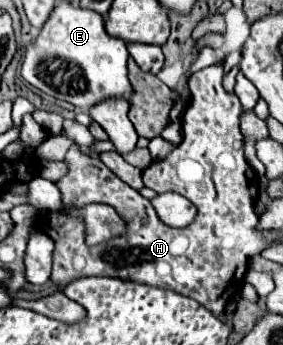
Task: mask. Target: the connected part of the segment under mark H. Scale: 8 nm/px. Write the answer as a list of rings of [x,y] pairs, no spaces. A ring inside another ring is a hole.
[[[222,65],[206,67],[190,77],[192,97],[182,121],[184,141],[168,157],[150,163],[144,171],[146,187],[156,193],[176,191],[196,205],[198,213],[188,227],[172,229],[162,225],[150,201],[124,181],[118,181],[98,157],[82,153],[78,145],[68,149],[64,157],[68,173],[56,181],[62,193],[62,207],[46,211],[36,221],[54,241],[52,281],[56,285],[68,285],[86,275],[118,277],[172,289],[196,299],[214,315],[224,313],[224,305],[242,285],[250,259],[264,249],[264,237],[256,231],[258,217],[254,213],[254,201],[260,191],[256,175],[244,159],[244,141],[240,133],[242,105],[236,95],[224,91],[222,79]],[[88,203],[106,203],[114,207],[126,223],[126,233],[102,245],[88,247],[84,221],[72,215],[72,209]]]

